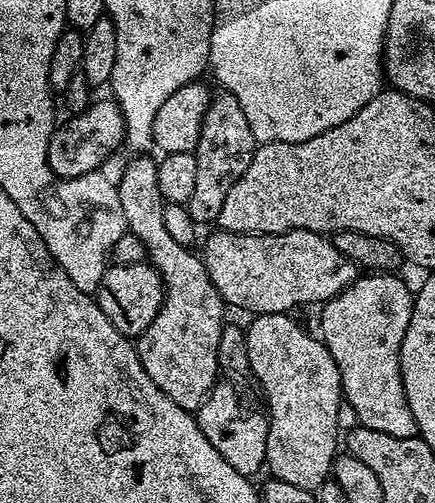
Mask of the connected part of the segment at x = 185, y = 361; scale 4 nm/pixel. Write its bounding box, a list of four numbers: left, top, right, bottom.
[116,155,226,411]

